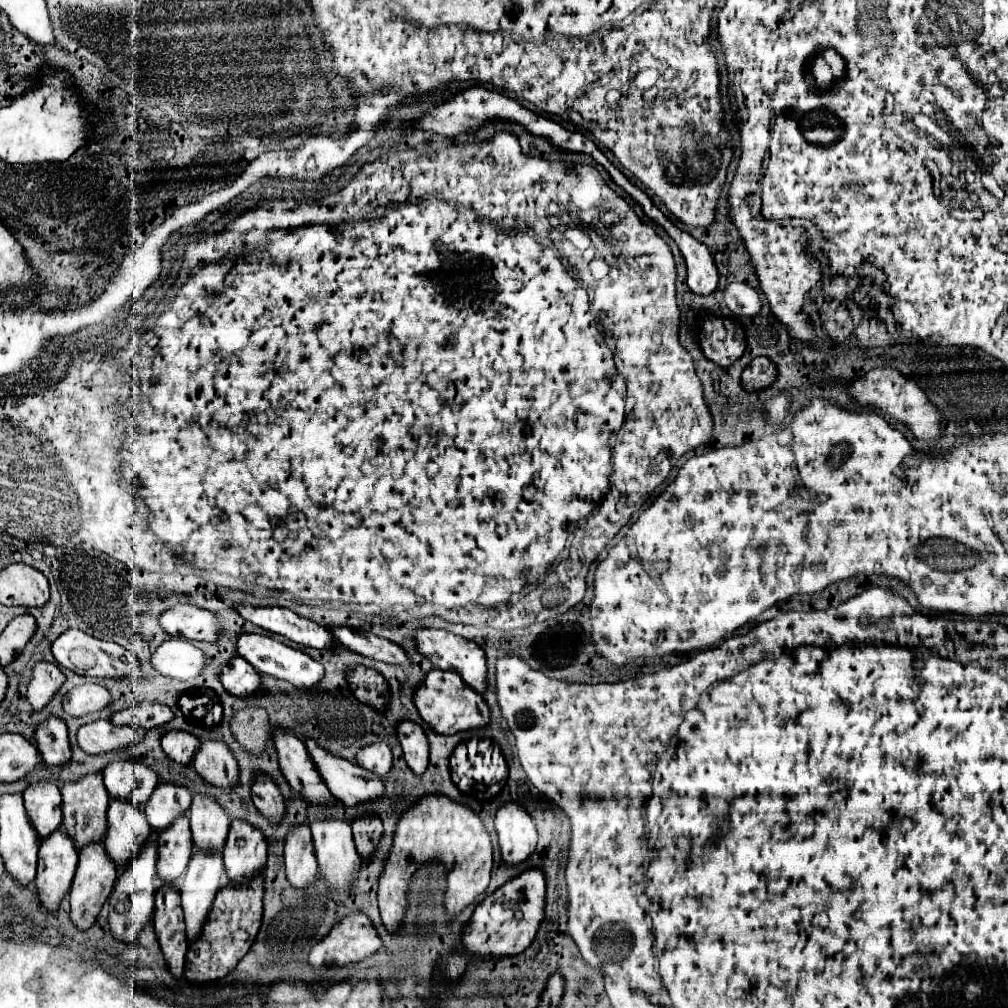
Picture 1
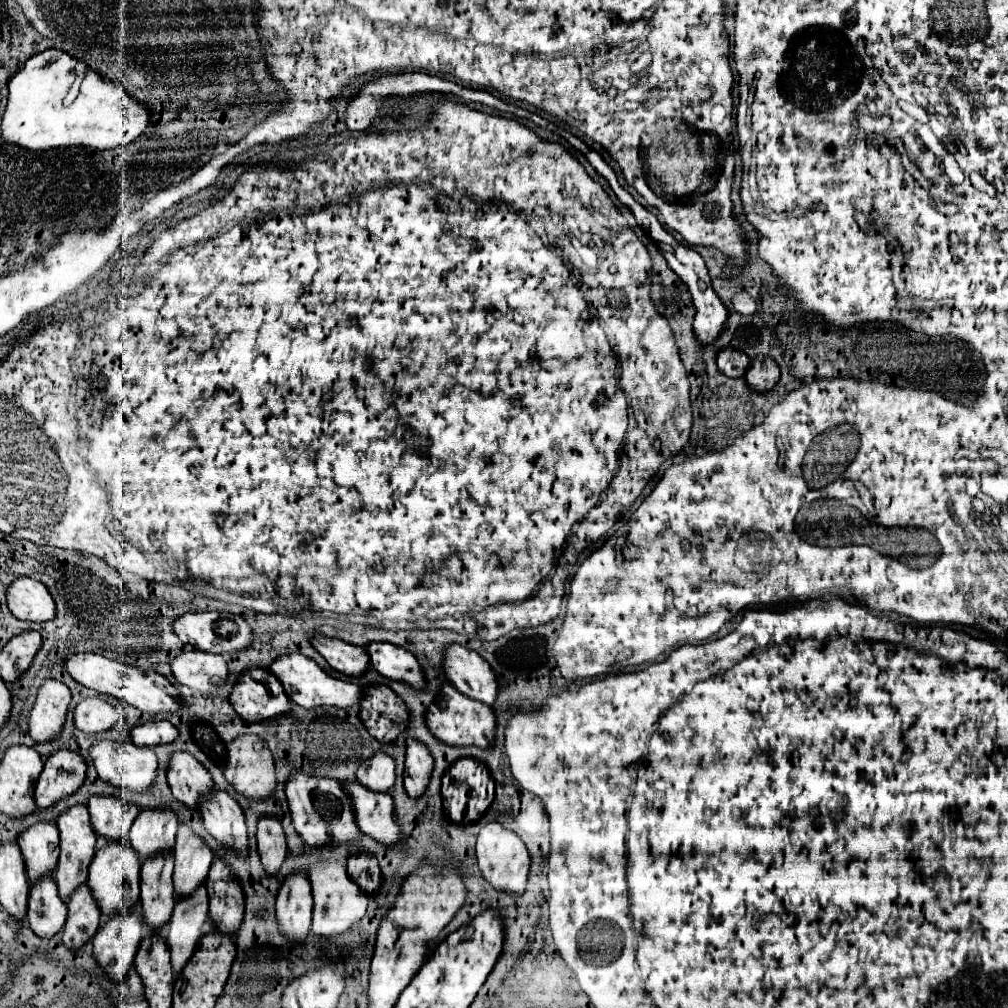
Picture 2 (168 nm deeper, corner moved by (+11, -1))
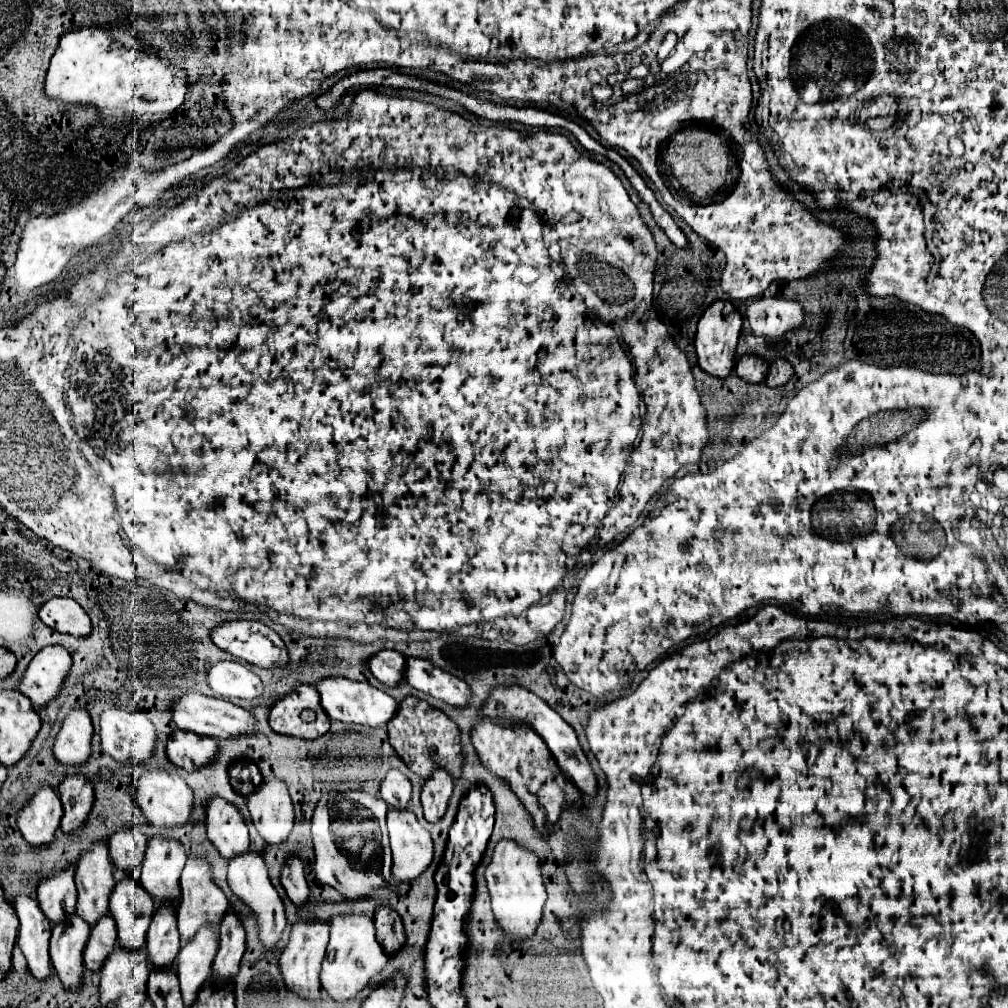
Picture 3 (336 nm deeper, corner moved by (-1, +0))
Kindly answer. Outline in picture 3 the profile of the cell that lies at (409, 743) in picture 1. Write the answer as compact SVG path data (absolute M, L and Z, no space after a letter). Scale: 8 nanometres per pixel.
M437 766L431 772L431 776L423 780L421 804L423 804L425 818L429 822L437 822L439 818L443 818L443 814L447 810L447 802L451 798L451 790L453 790L453 778L441 766Z

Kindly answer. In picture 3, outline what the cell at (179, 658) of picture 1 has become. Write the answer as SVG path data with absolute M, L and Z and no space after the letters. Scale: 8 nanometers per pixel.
M219 660L209 664L207 684L221 698L253 700L263 692L259 676L237 660Z

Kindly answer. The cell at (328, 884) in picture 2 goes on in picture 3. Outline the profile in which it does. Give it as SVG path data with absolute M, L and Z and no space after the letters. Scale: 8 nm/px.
M339 914L329 920L331 936L321 970L321 986L325 994L335 1002L353 1000L361 990L365 990L371 978L385 966L387 954L379 940L375 938L373 918L367 914Z

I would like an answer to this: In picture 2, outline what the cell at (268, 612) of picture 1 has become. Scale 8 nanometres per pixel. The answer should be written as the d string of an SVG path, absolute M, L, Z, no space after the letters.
M317 635L313 639L315 649L327 659L327 663L349 677L363 675L365 671L371 669L371 661L367 659L367 649L365 647L355 647L339 639L329 639L323 635Z

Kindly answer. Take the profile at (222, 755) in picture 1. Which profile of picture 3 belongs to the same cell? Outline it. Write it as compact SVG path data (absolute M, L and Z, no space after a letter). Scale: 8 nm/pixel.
M253 846L243 854L235 854L229 860L227 882L229 882L231 890L239 898L243 898L249 912L253 916L257 916L257 920L259 920L259 936L261 936L261 942L265 944L265 948L275 946L275 942L281 938L281 932L285 928L285 908L283 908L283 902L281 902L277 890L273 888L273 884L269 880L269 870L267 870L263 854L257 852Z

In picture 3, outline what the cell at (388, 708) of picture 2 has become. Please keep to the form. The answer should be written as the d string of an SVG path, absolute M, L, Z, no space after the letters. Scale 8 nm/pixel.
M407 696L401 702L401 706L395 710L395 716L389 720L387 734L393 750L421 778L427 778L427 774L431 774L435 766L447 766L447 770L451 770L453 776L459 776L459 770L463 764L459 730L441 710L433 708L431 704L415 696Z

